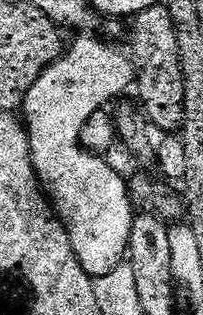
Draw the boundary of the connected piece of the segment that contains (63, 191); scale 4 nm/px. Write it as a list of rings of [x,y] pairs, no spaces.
[[[79,37],[75,42],[66,46],[63,56],[57,58],[47,70],[33,83],[29,95],[23,100],[21,110],[25,118],[25,128],[31,144],[31,162],[35,174],[39,177],[40,186],[51,202],[63,226],[67,228],[69,239],[73,243],[73,251],[85,267],[85,271],[92,279],[101,275],[109,275],[113,267],[124,264],[131,222],[133,220],[133,206],[128,182],[107,162],[106,156],[88,153],[79,144],[81,127],[93,115],[93,111],[110,106],[114,97],[119,97],[127,88],[132,88],[135,81],[135,70],[130,56],[123,53],[115,45],[102,41],[99,37]]]

